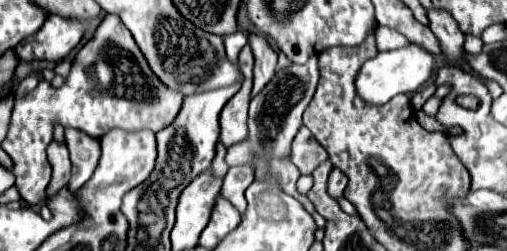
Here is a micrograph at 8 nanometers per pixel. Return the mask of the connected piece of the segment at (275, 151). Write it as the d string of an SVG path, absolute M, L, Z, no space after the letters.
M310 57L306 65L290 65L282 71L278 71L276 77L266 85L266 89L262 89L254 97L254 101L250 101L250 113L248 113L250 137L248 137L248 141L228 147L228 153L226 153L228 167L250 163L252 155L258 155L258 159L254 163L256 165L256 179L268 179L270 175L276 175L282 191L292 195L294 199L298 199L310 215L314 213L314 205L310 203L308 197L304 197L296 191L296 181L298 181L300 173L290 161L286 161L286 155L290 151L294 135L298 133L298 129L302 125L302 113L308 107L308 103L316 91L316 85L318 85L316 57Z

